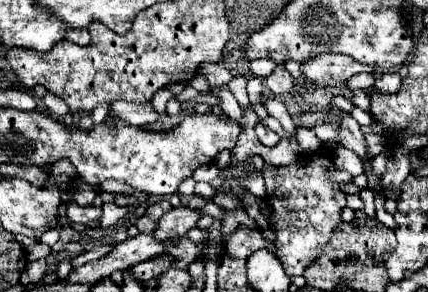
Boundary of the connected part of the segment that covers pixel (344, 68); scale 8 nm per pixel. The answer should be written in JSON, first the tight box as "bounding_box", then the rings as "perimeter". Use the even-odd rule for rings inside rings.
{"bounding_box":[301,53,375,87],"perimeter":[[[323,53],[307,63],[301,63],[301,69],[305,77],[317,83],[319,87],[343,85],[349,77],[357,73],[375,73],[375,67],[361,65],[349,55],[335,55],[335,53]]]}

